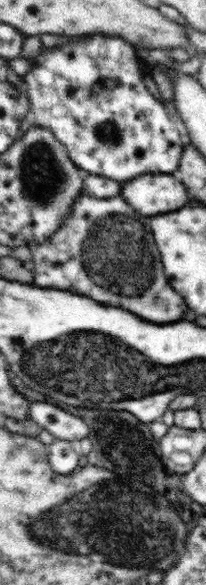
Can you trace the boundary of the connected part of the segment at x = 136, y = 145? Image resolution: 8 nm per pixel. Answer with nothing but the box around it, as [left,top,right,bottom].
[23,34,184,183]

